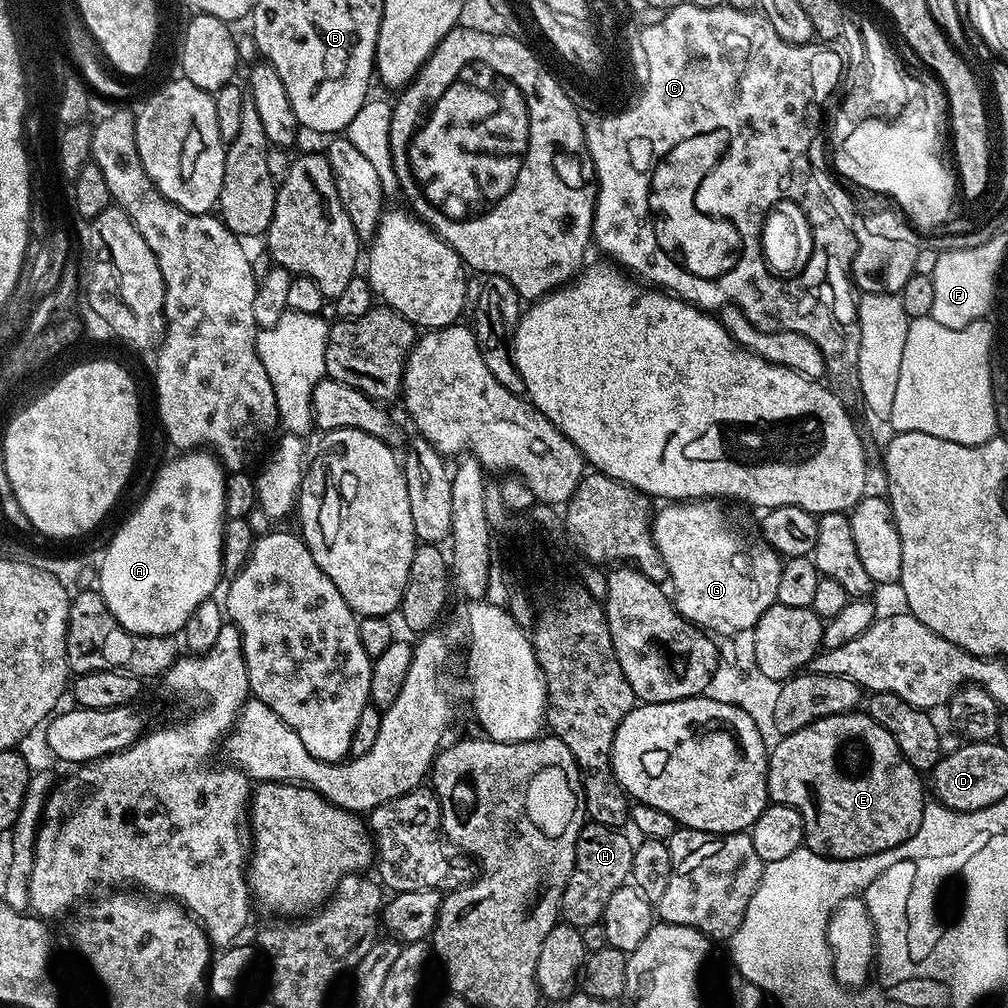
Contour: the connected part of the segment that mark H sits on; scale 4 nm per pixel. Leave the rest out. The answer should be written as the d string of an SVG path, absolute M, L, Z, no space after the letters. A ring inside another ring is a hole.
M585 823L578 834L574 870L564 887L560 899L560 915L563 923L572 928L587 930L604 919L606 902L610 902L614 890L625 887L632 875L633 841L628 841L616 826Z

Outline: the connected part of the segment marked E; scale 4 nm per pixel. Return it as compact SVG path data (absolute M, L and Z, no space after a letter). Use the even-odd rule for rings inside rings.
M863 711L847 712L846 714L834 714L826 718L818 718L810 726L798 730L789 736L780 736L777 744L771 745L768 754L768 795L771 803L785 804L798 814L802 814L804 823L804 843L811 852L816 852L820 856L826 856L829 860L857 860L863 856L873 856L879 852L885 852L891 848L897 848L899 844L905 844L910 837L918 830L918 826L924 817L924 806L926 803L926 784L922 781L921 773L917 772L910 762L904 760L902 750L898 750L898 742L890 738L890 730L882 730L874 718L870 718Z

